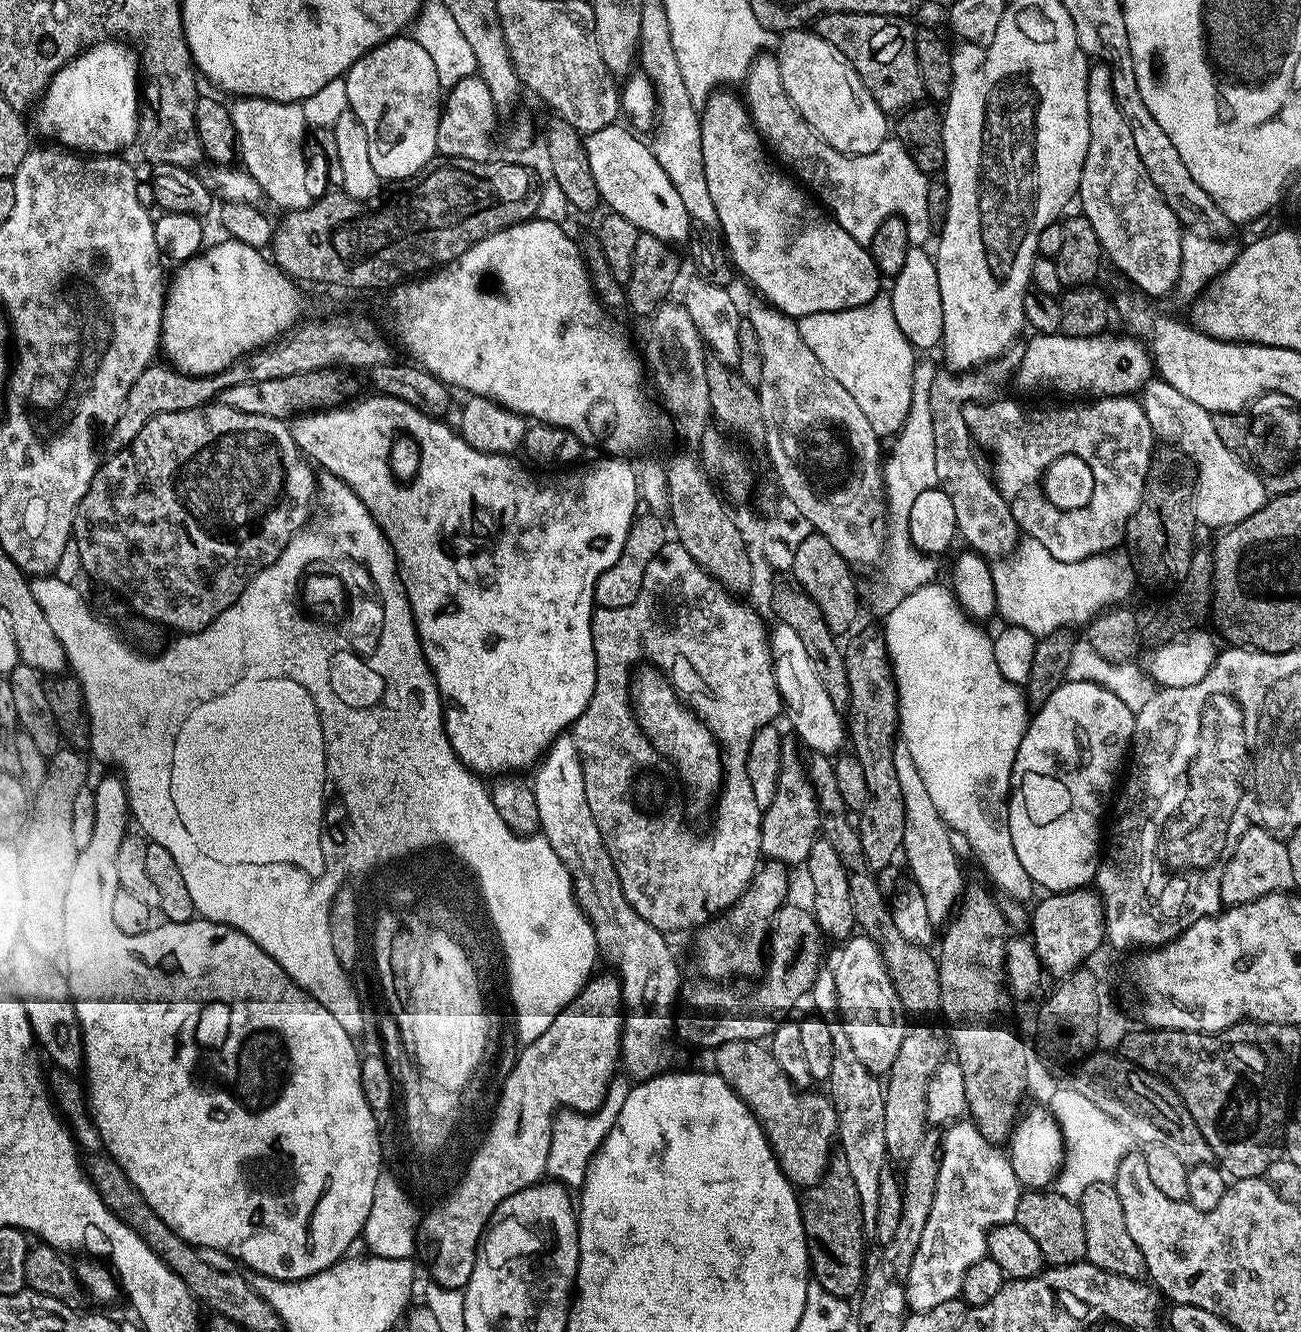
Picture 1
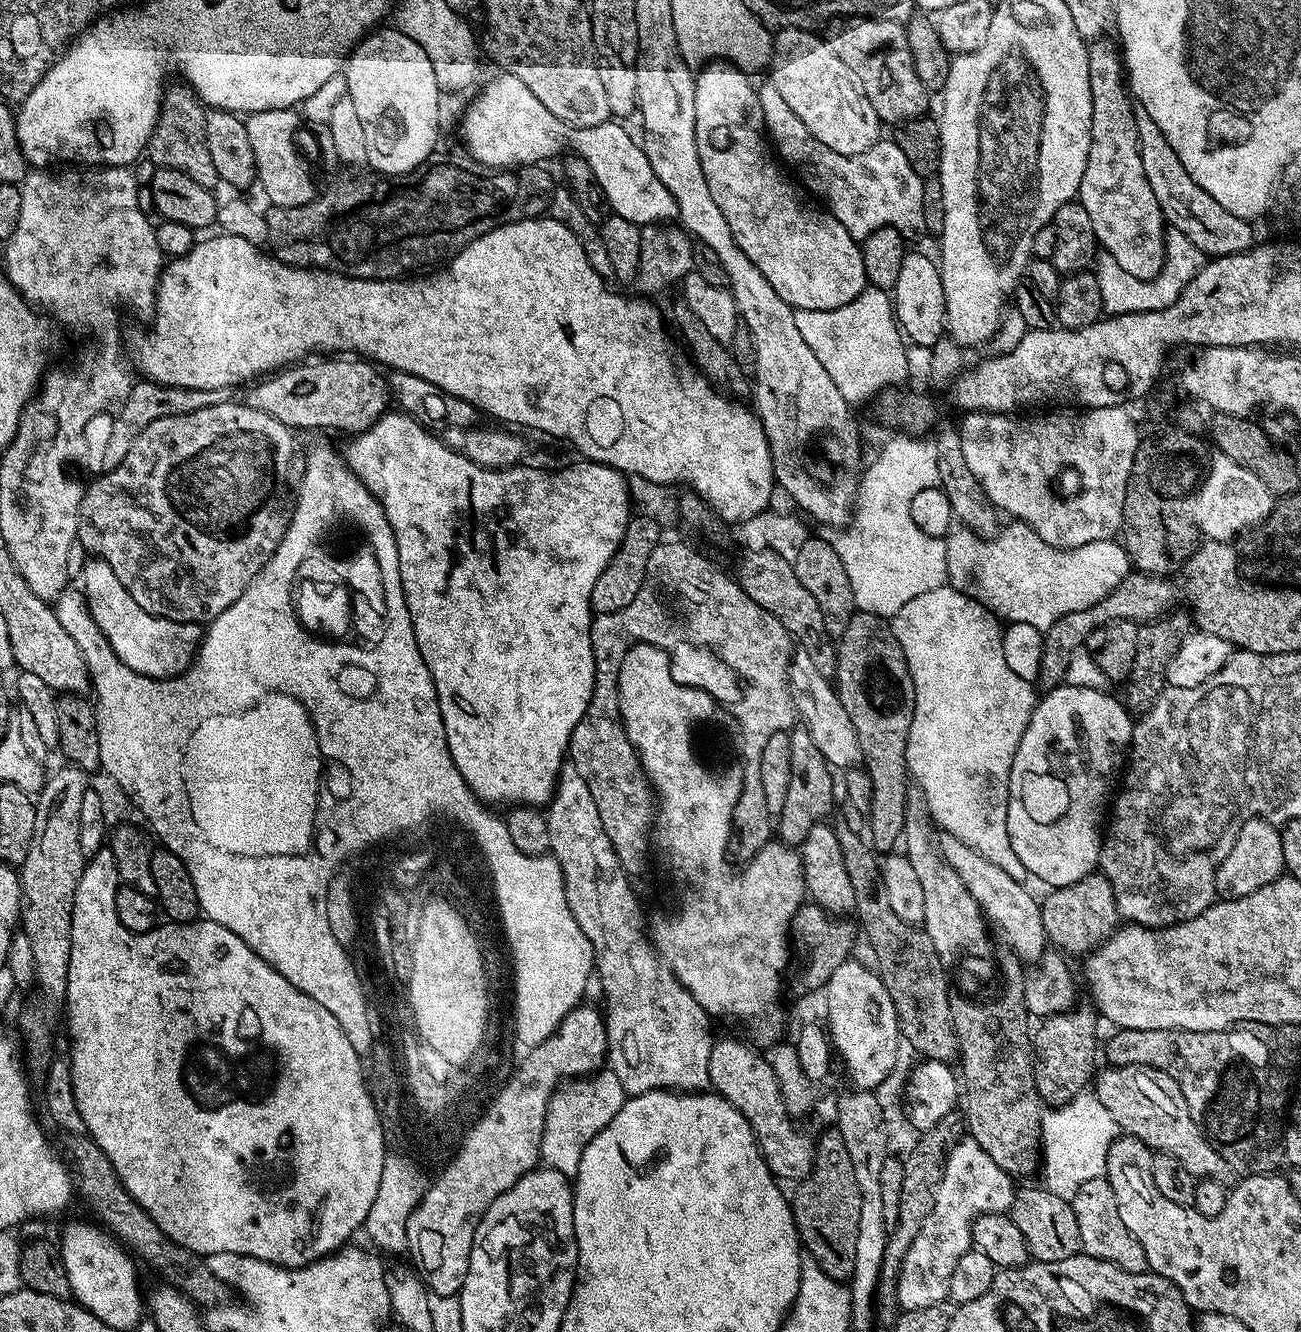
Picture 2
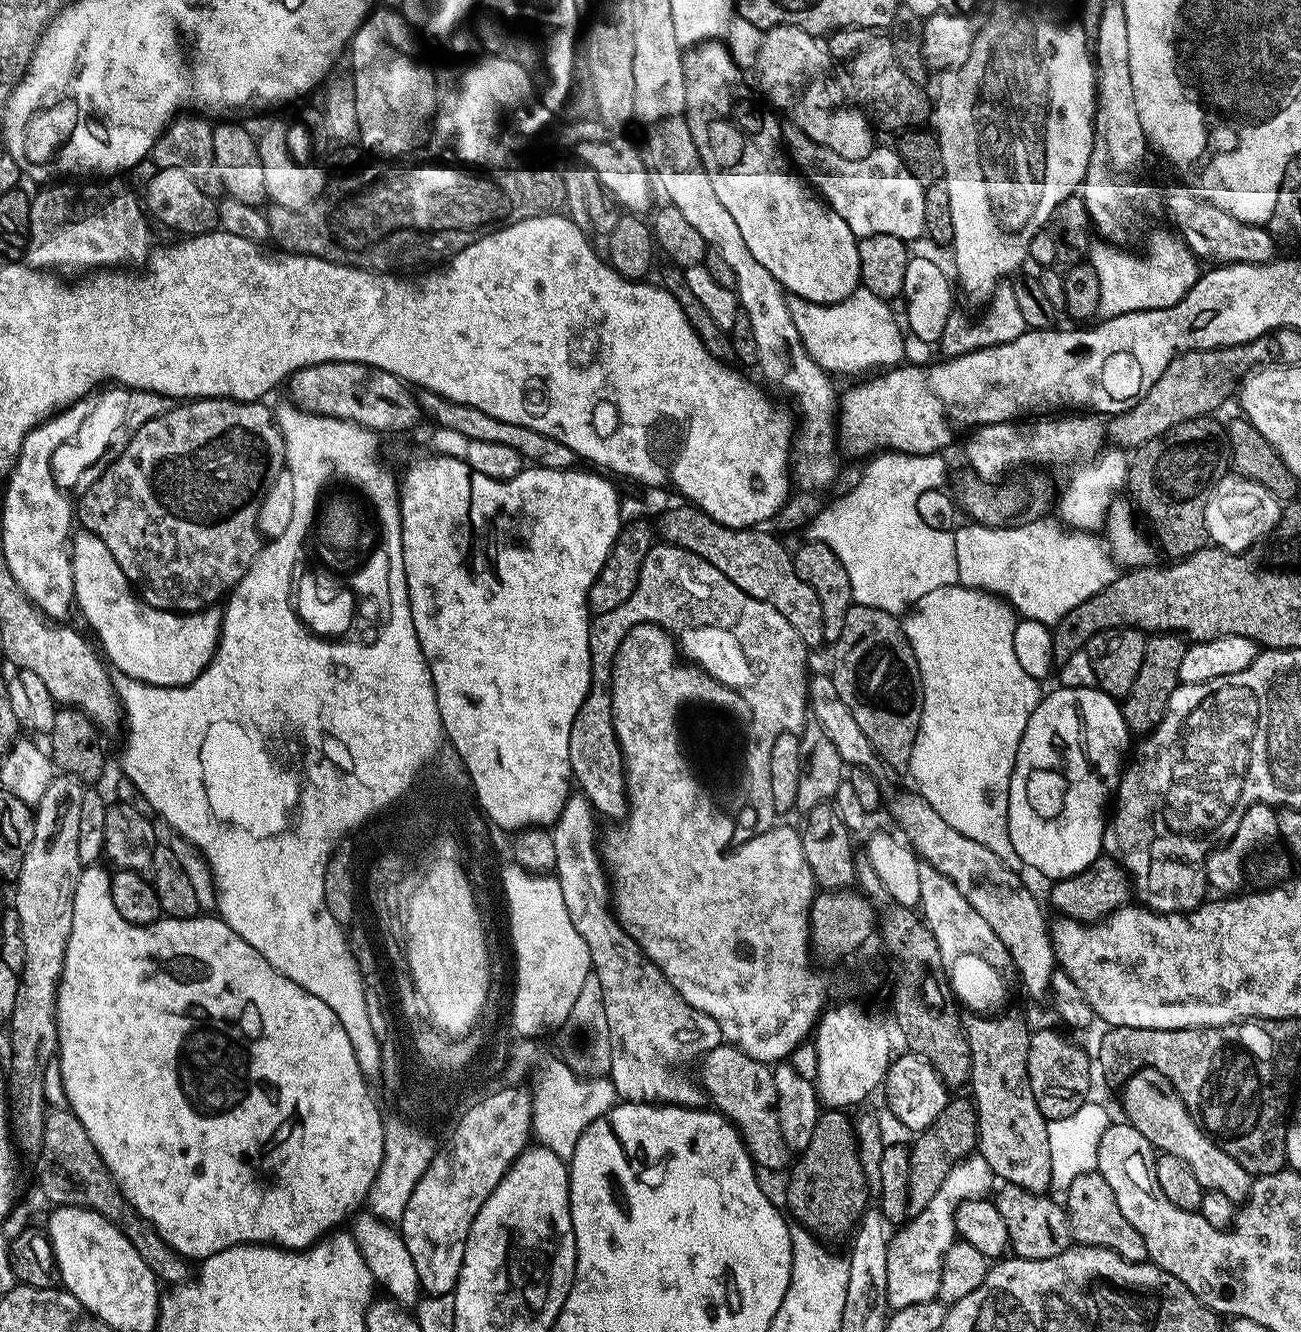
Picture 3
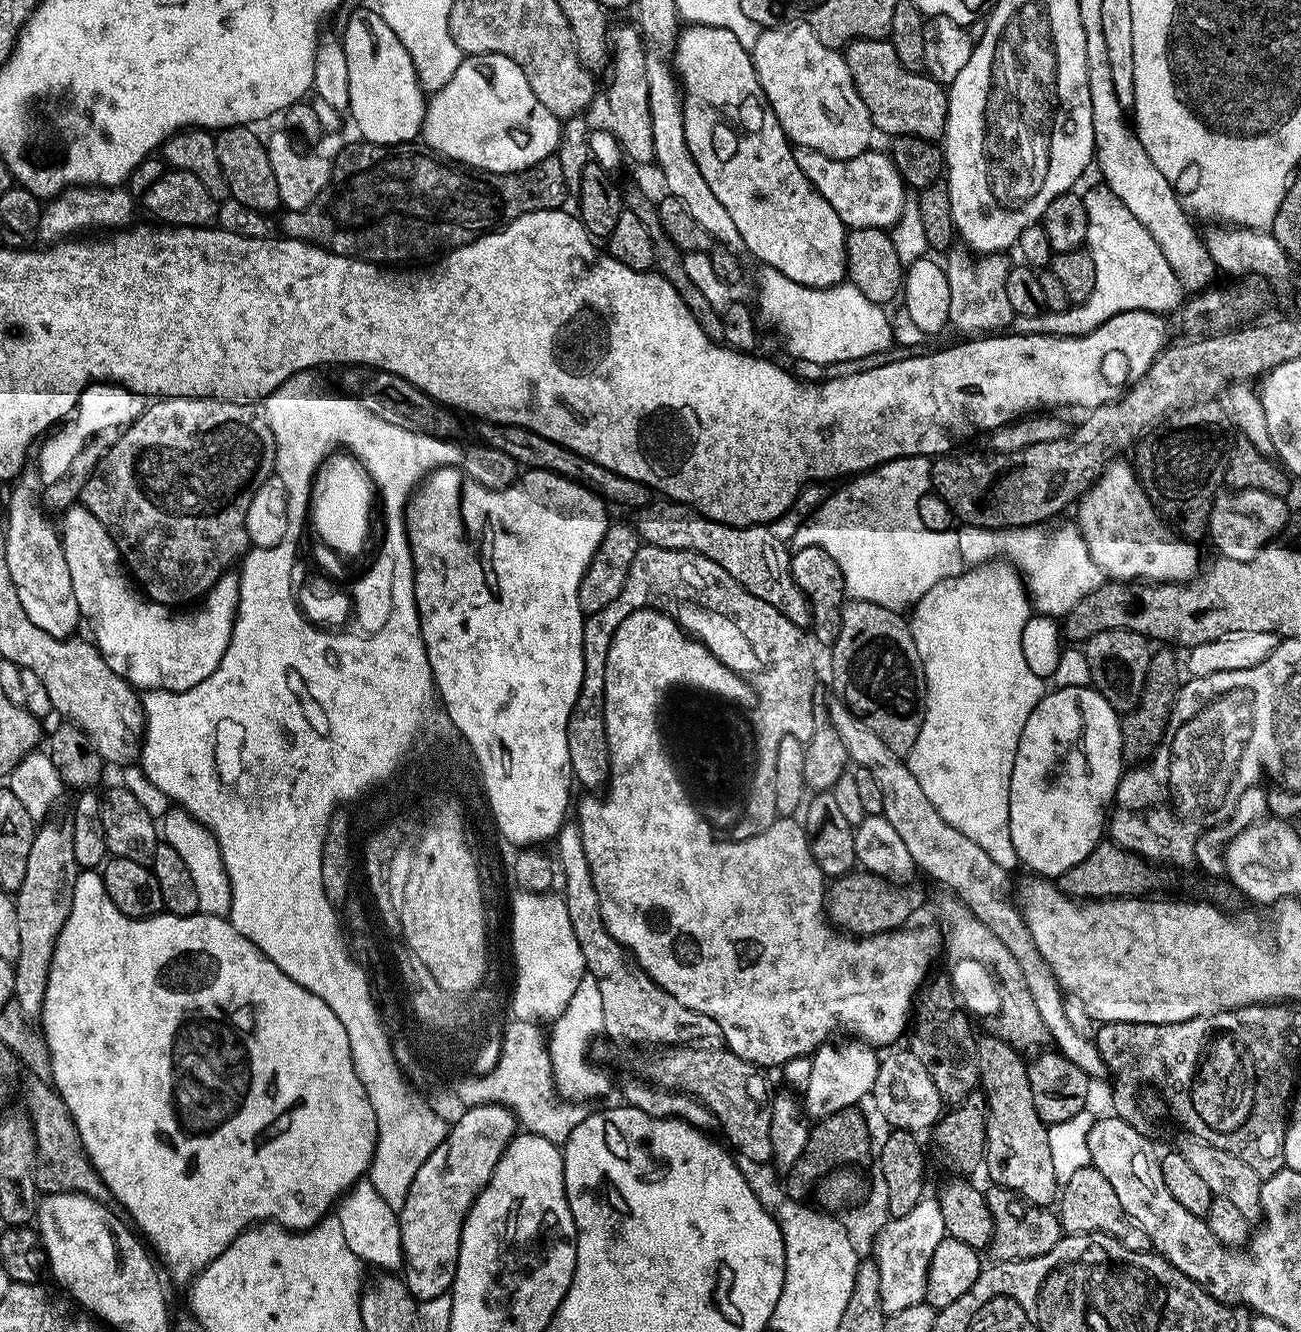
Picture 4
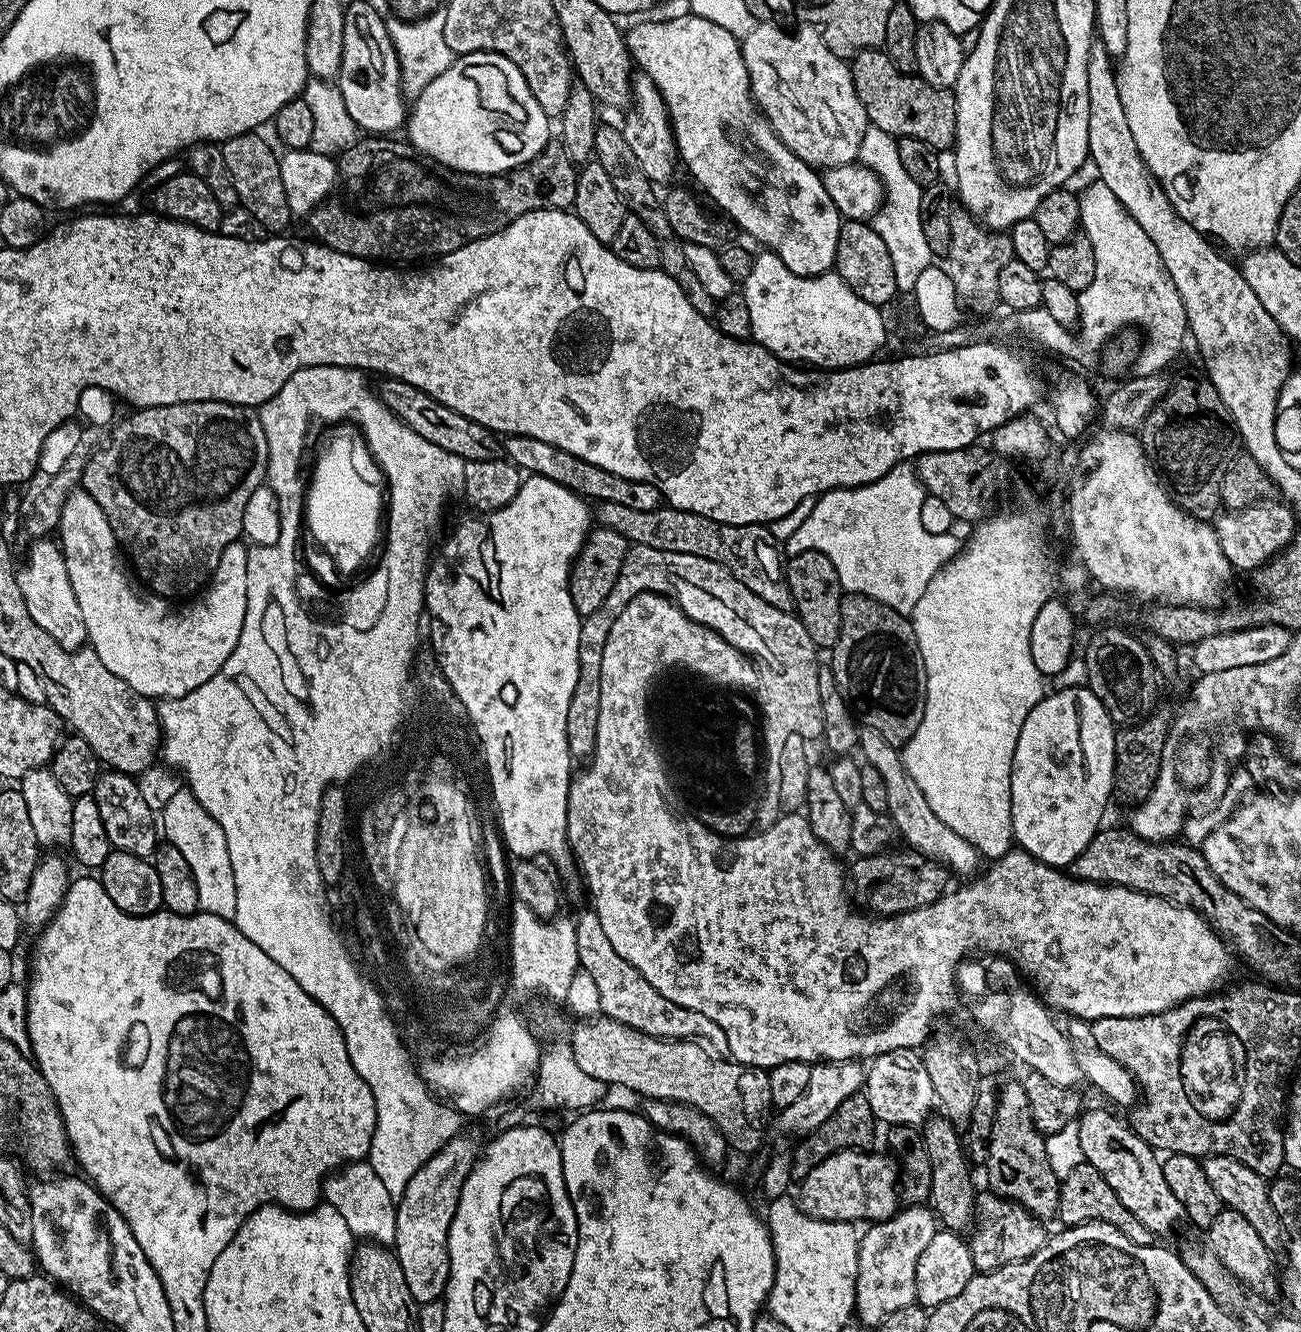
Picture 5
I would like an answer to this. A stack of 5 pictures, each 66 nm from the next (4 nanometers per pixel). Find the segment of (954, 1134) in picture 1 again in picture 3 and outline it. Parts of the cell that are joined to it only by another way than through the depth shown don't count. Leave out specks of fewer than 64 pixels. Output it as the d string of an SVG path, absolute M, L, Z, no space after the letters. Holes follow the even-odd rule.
M973 1154L961 1160L950 1170L946 1182L930 1198L930 1206L922 1214L911 1217L903 1226L895 1229L888 1241L886 1254L886 1290L888 1307L895 1310L906 1306L918 1306L918 1302L930 1302L939 1297L938 1282L942 1278L944 1259L956 1243L956 1206L961 1200L979 1200L987 1197L994 1188L994 1177L986 1158Z

